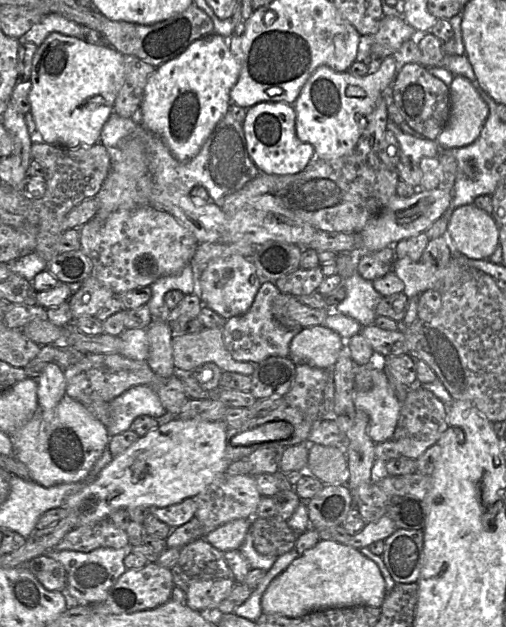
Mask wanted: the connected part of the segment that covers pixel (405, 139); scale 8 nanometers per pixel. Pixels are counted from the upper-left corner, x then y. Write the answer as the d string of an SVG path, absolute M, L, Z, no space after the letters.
M388 119L386 129L391 131L400 146L400 163L418 165L424 157L438 157L440 148L436 141L418 138L403 132L400 127Z

